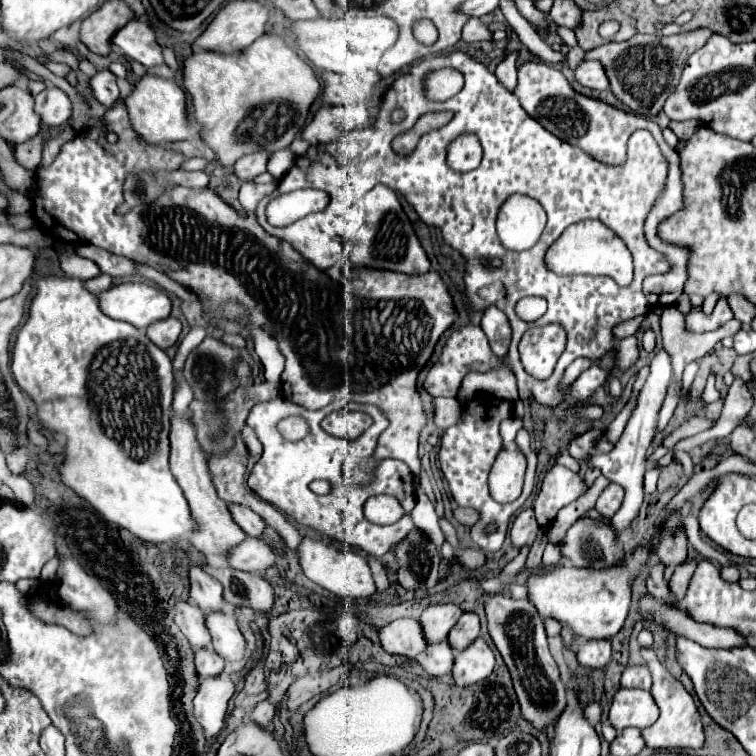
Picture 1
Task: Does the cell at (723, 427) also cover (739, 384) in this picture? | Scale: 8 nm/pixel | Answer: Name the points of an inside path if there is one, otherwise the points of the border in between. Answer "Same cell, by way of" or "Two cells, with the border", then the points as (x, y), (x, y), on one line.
Same cell, by way of (730, 405)

